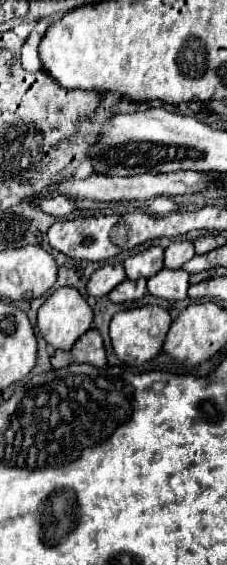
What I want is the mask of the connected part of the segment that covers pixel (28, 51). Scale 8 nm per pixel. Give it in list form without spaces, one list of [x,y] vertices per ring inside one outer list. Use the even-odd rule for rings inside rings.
[[[40,19],[38,25],[28,35],[26,43],[22,45],[22,65],[24,65],[26,71],[40,71],[42,69],[42,61],[40,61],[40,55],[38,55],[38,45],[40,45],[46,29],[48,29],[48,21]]]

